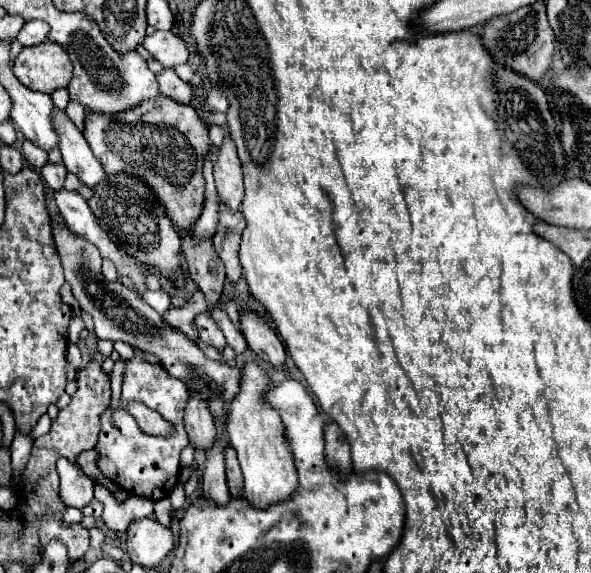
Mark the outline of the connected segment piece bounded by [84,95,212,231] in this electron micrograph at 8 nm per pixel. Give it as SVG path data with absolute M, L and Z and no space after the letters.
M158 95L116 117L86 113L84 137L108 175L126 173L144 179L180 231L188 231L196 225L204 207L206 189L202 169L212 141L208 125L202 123L190 105L172 103L166 95Z

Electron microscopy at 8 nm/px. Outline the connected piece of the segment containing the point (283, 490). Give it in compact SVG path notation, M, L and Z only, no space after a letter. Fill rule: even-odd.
M246 363L242 369L242 385L240 393L230 405L228 411L228 437L230 445L238 453L238 461L244 473L244 499L256 507L256 509L268 509L274 503L282 503L294 495L298 489L298 477L294 469L294 459L284 443L284 425L280 423L280 417L274 409L260 403L262 393L272 387L266 373L260 369L258 363Z

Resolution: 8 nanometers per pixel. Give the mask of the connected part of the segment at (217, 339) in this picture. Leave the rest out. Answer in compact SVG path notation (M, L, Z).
M208 313L196 315L194 323L196 323L196 327L198 327L200 339L202 339L208 347L214 347L214 349L218 349L218 351L222 351L222 349L226 347L226 339L224 339L222 331L220 331L218 325L214 323L214 319L210 319Z

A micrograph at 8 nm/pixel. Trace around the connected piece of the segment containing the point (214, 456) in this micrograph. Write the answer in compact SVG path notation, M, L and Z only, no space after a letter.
M218 441L212 451L206 455L206 465L202 473L202 499L208 499L216 505L228 505L230 493L226 487L226 475L224 475L224 457L222 449L228 443Z

